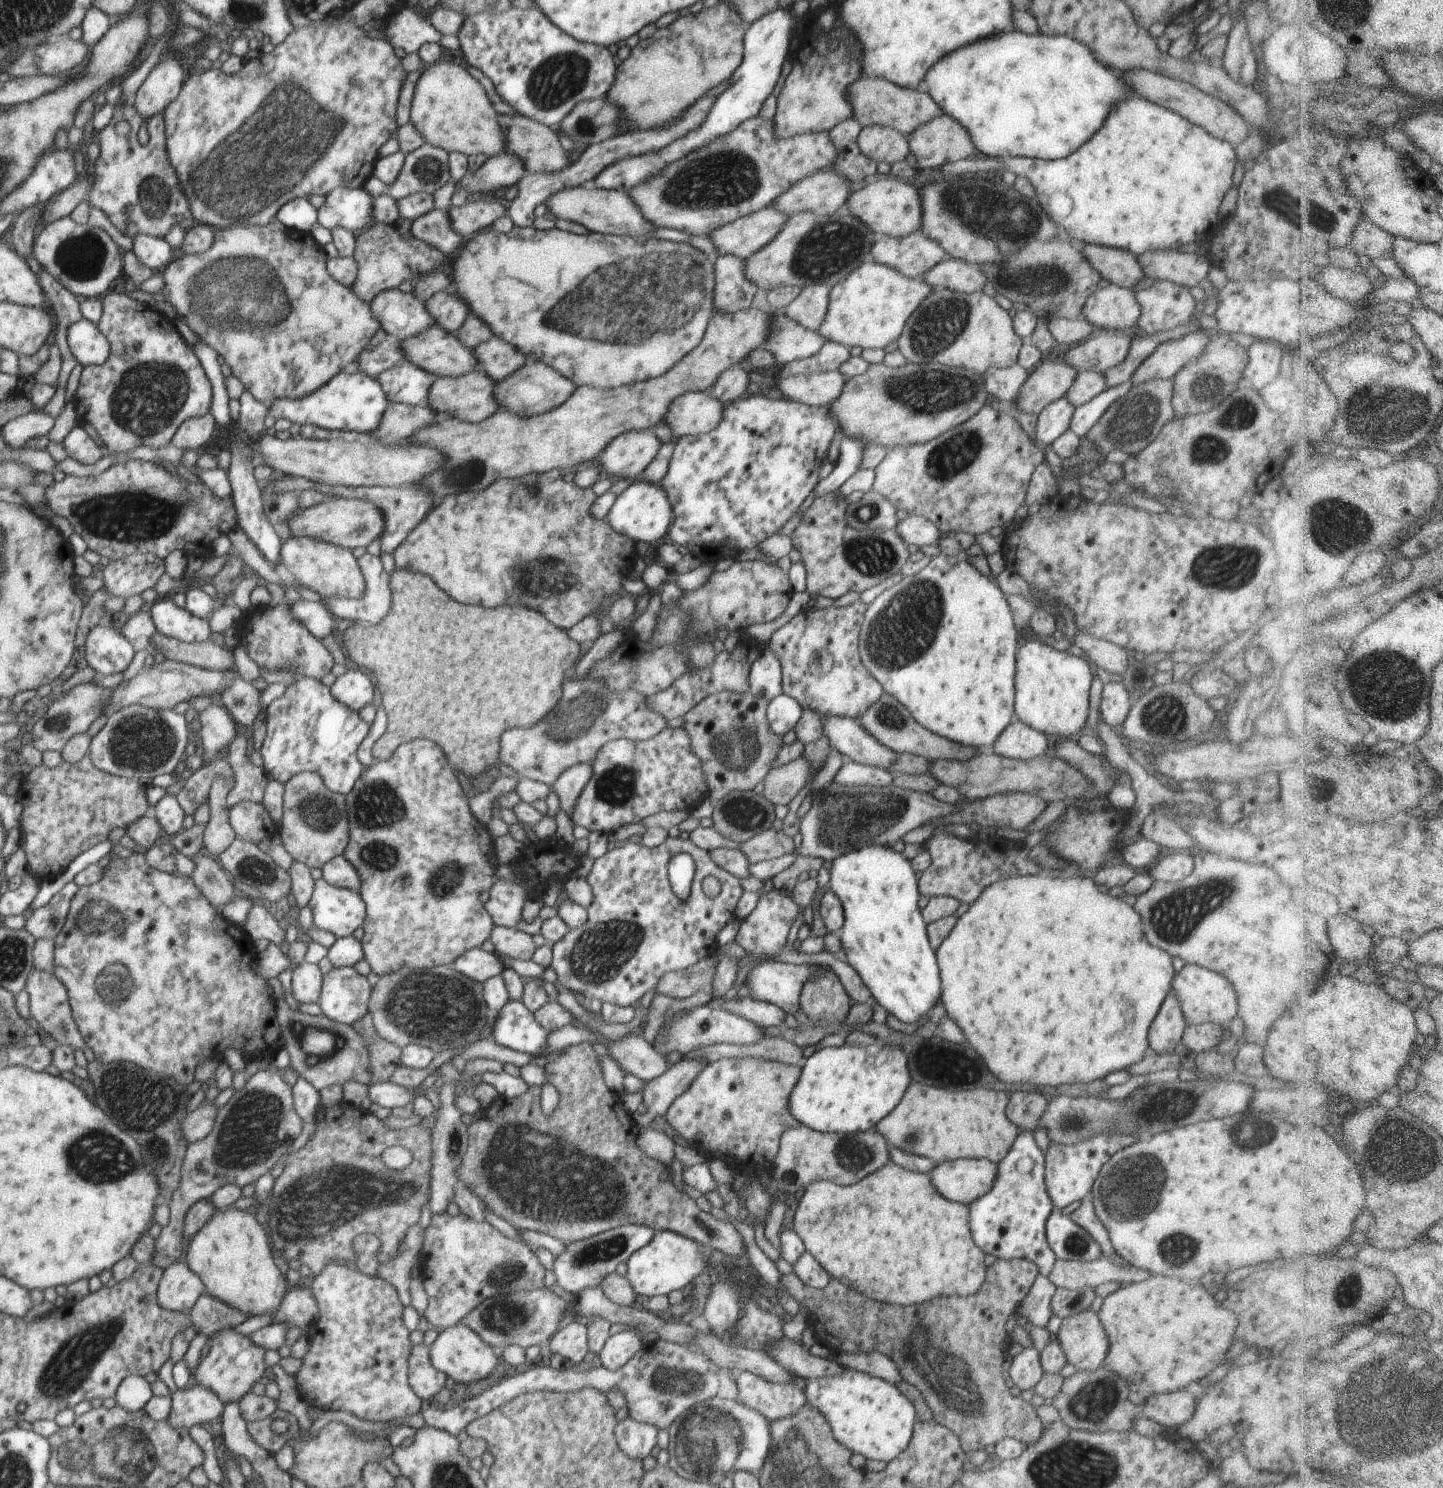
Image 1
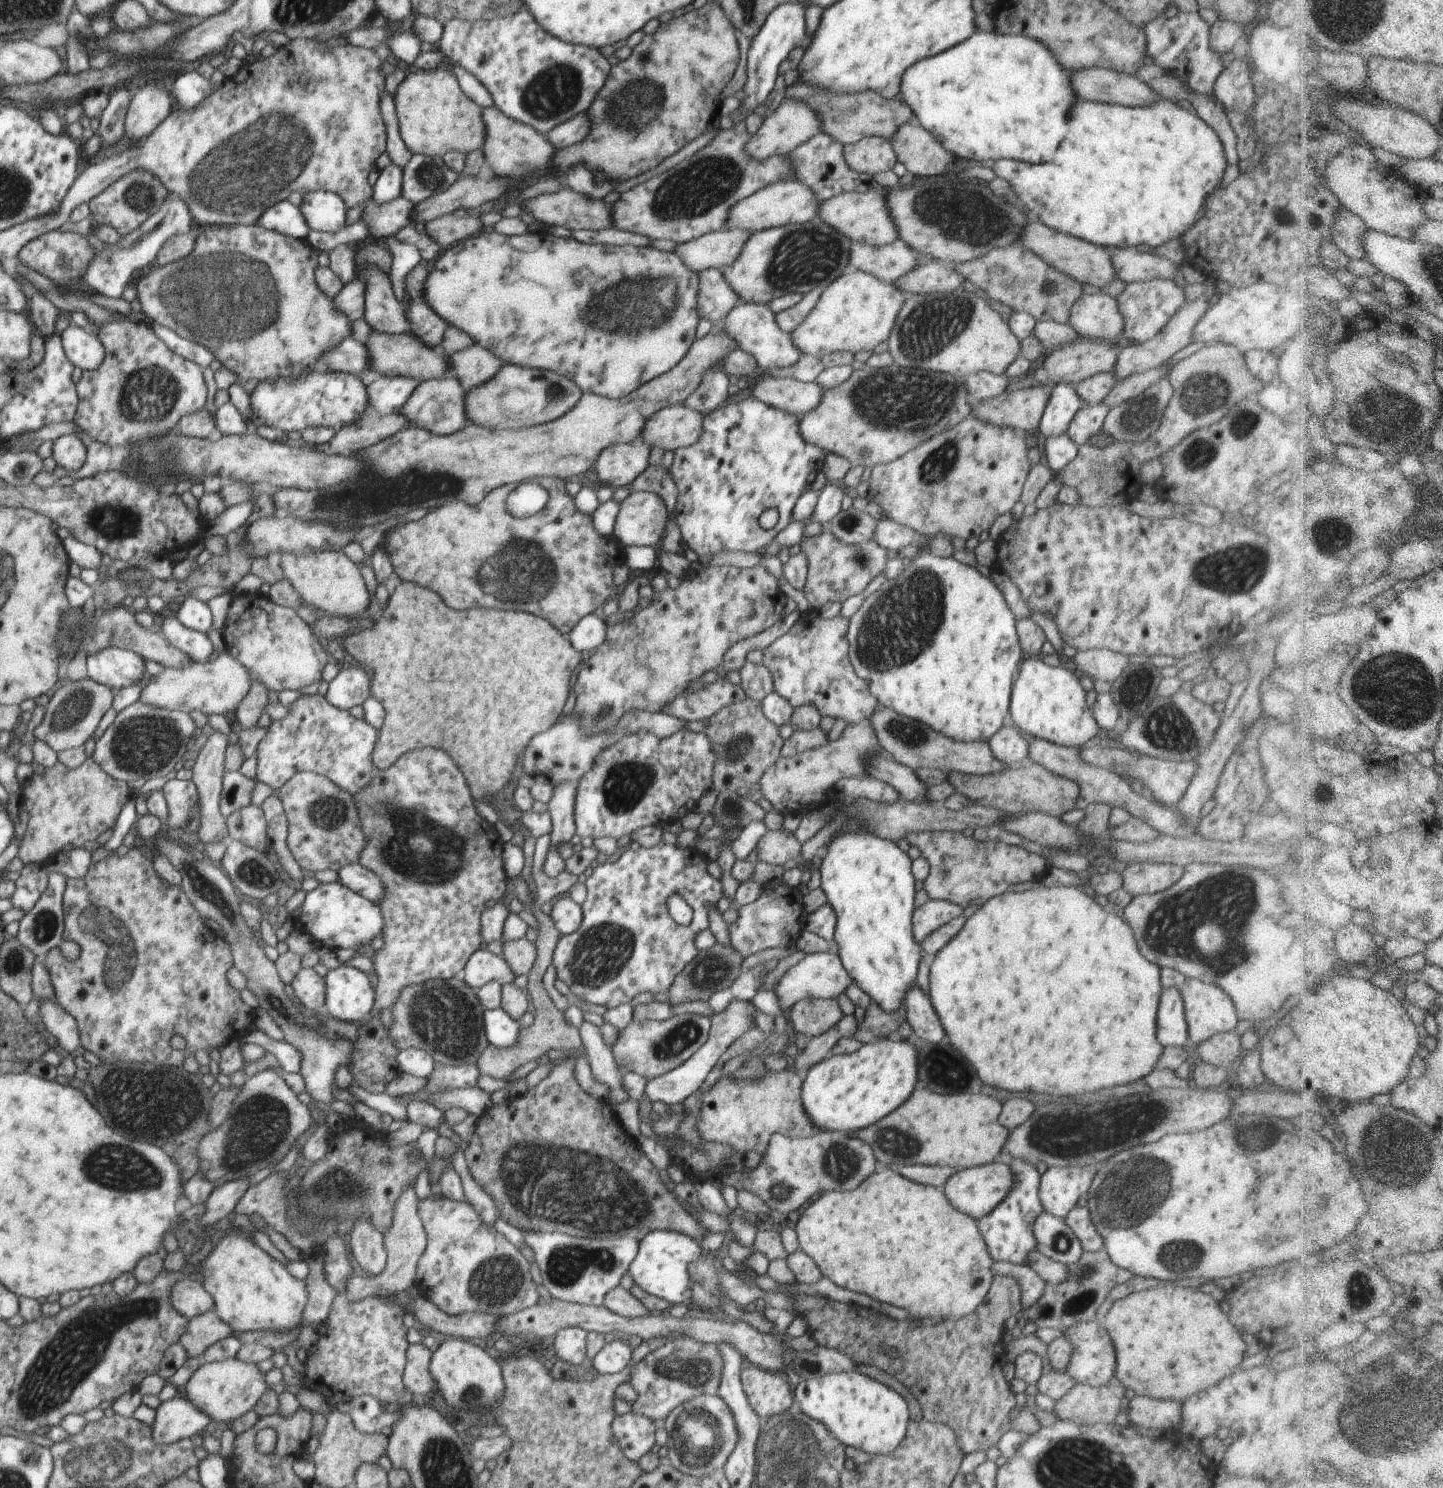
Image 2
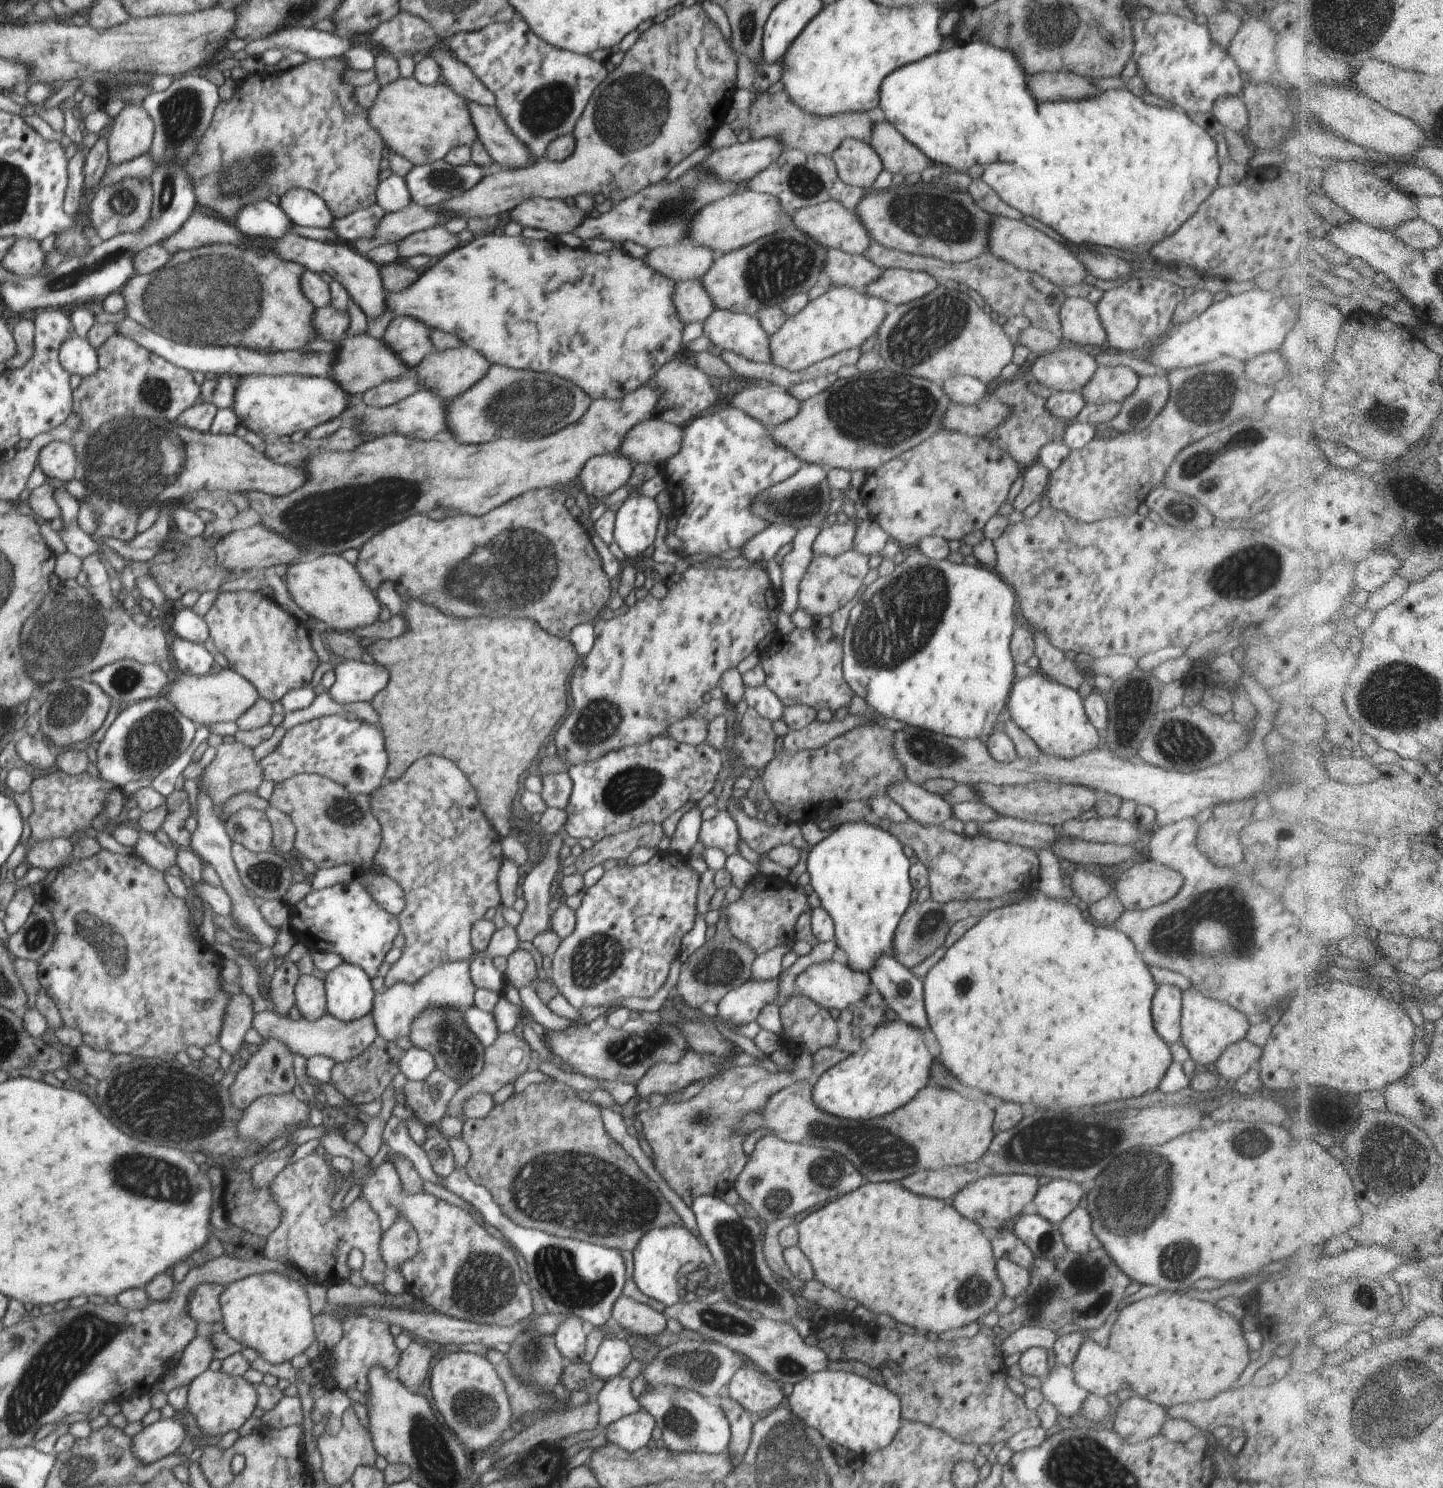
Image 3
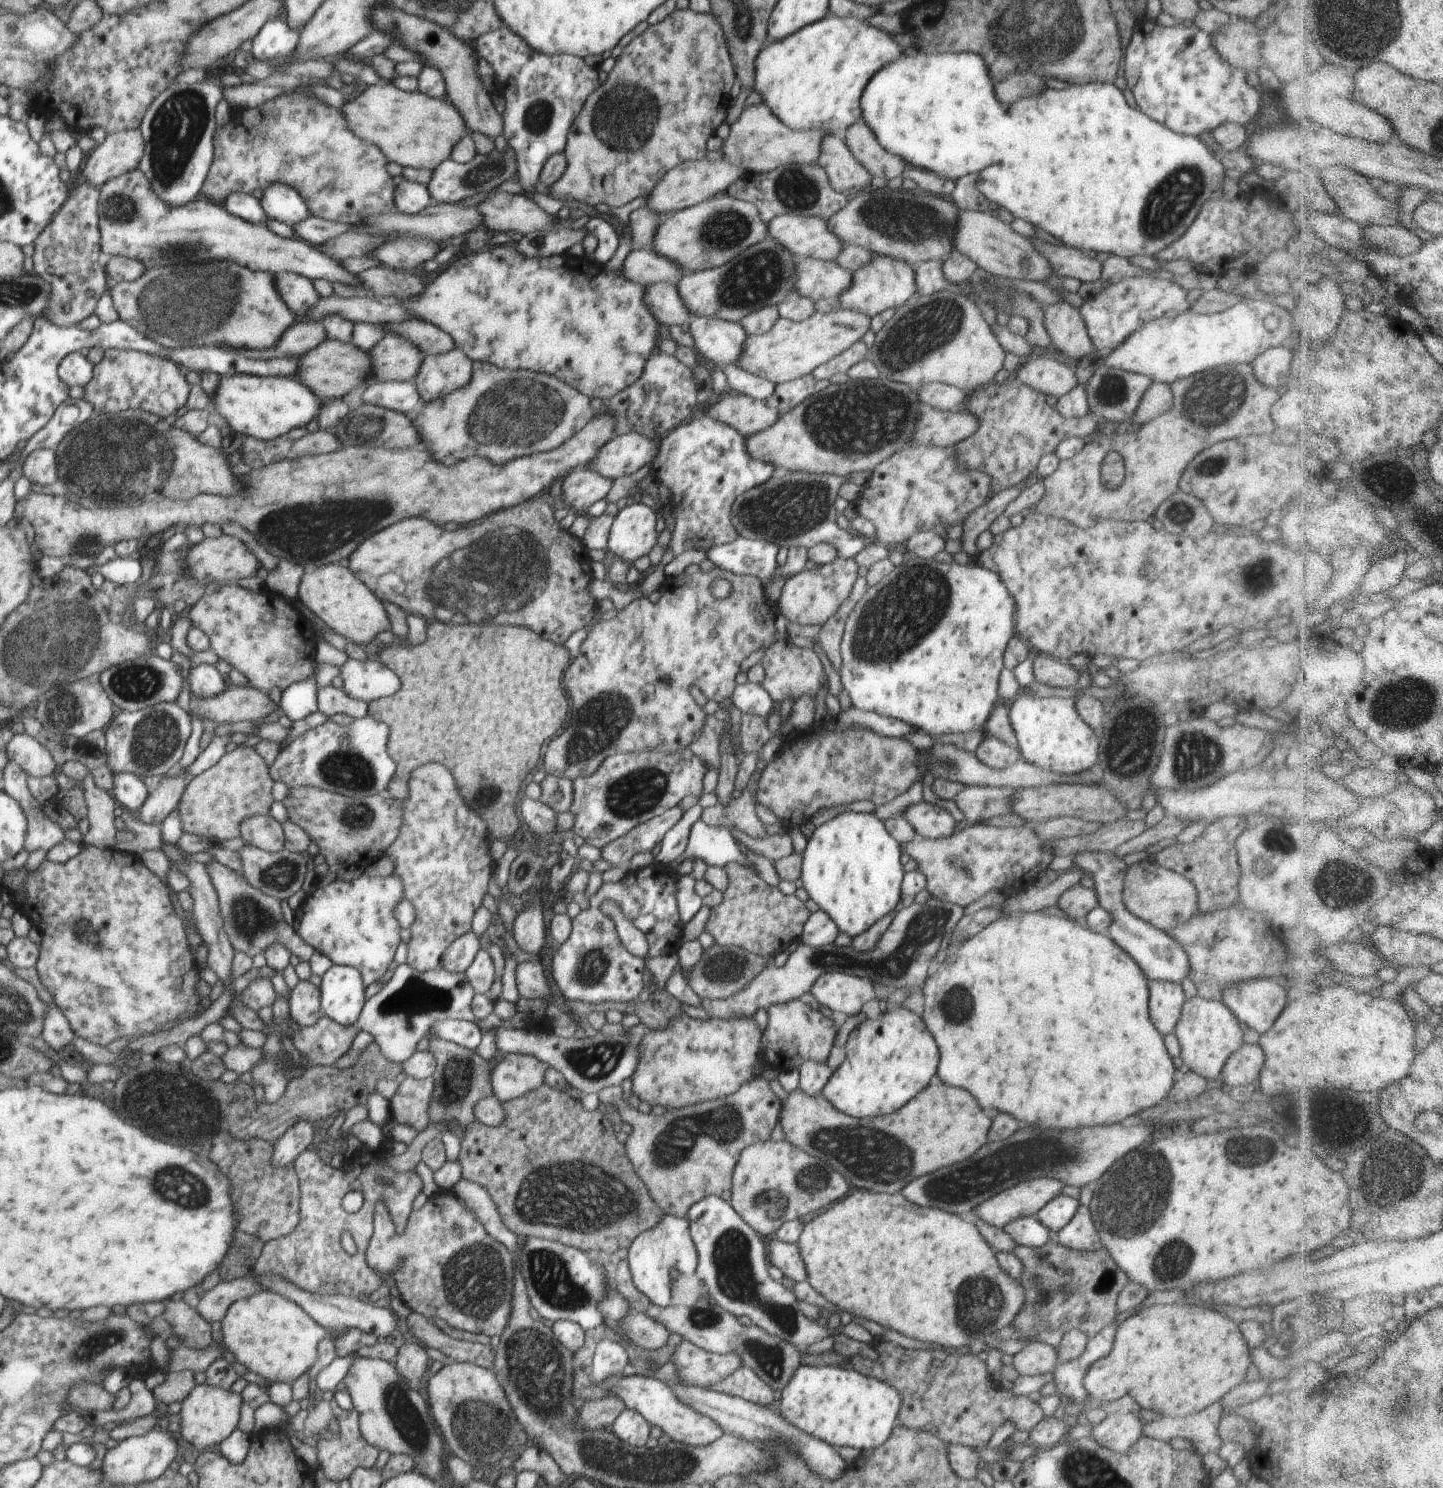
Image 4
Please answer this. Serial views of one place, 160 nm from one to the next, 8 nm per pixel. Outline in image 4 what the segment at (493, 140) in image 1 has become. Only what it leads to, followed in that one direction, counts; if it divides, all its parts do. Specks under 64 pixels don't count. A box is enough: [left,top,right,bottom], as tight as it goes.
[341,80,470,170]

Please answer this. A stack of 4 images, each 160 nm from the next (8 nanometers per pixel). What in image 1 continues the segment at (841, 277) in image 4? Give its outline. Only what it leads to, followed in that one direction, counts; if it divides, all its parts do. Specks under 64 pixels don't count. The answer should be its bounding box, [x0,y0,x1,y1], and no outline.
[870,230,947,279]

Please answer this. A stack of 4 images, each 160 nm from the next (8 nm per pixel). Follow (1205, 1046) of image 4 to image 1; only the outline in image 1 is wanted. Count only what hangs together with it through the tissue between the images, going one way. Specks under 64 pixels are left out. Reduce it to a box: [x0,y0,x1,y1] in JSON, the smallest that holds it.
[1172,964,1237,1027]

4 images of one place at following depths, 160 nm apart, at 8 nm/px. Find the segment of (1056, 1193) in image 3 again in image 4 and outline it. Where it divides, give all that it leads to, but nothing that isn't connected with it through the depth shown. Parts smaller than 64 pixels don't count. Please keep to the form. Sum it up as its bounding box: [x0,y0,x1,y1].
[1036,1194,1079,1235]

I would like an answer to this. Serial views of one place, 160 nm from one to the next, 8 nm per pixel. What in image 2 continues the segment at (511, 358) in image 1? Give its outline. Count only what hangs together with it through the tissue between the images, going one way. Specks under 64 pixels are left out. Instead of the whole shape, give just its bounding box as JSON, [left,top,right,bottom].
[449,343,503,393]

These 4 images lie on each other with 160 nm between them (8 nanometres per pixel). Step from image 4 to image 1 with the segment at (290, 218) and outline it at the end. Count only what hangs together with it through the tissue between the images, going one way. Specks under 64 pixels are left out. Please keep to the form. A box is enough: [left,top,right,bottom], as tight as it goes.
[317,188,373,234]

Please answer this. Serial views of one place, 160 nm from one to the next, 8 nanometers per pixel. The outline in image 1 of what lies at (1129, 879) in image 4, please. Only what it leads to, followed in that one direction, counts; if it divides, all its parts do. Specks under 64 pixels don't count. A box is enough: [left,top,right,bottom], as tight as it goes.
[1146,850,1193,883]

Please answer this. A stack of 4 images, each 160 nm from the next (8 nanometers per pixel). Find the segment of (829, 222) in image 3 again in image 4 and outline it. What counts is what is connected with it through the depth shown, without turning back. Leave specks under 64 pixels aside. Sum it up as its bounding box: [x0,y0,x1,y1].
[767,213,841,261]

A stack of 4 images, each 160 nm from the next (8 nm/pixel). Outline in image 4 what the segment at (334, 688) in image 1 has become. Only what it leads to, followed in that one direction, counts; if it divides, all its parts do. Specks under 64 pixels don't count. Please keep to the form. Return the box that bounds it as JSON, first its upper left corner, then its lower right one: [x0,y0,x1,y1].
[341,659,400,703]

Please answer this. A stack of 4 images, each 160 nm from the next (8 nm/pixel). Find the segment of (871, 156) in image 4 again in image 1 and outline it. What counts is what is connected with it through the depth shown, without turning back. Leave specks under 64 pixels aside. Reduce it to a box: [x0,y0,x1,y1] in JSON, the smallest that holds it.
[908,115,979,168]

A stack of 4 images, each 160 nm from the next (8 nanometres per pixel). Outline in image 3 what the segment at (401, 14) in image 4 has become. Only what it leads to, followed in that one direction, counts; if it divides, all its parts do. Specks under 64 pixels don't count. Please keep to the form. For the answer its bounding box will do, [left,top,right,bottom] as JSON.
[466,101,534,169]

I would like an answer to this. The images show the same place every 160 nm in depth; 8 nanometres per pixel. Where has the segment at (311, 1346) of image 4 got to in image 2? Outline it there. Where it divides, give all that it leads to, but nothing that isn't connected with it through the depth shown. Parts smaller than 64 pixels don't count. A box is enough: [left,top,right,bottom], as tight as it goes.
[196,1233,308,1333]

